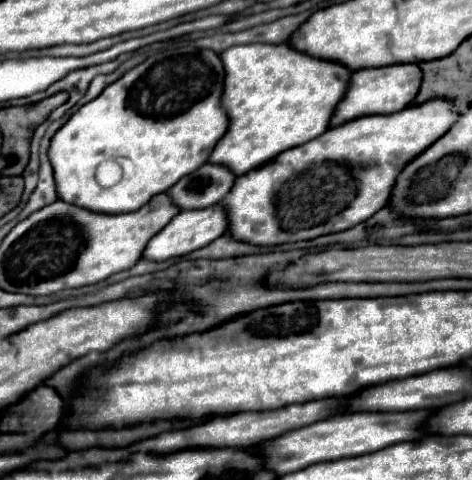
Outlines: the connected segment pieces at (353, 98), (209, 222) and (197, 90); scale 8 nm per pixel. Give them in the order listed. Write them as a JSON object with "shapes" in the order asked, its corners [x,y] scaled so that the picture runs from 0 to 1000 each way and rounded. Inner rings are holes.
{"shapes":[[[[877,131],[750,148],[750,156],[742,156],[742,173],[725,210],[712,219],[699,244],[699,269],[771,240],[826,240],[852,231],[881,202],[890,185],[890,165],[894,165],[894,148]]],[[[453,427],[453,431],[441,431],[441,435],[415,435],[415,440],[381,440],[377,448],[364,452],[364,460],[339,485],[331,485],[314,502],[314,510],[301,527],[301,540],[352,544],[352,540],[364,540],[364,535],[398,531],[398,527],[428,519],[432,510],[449,506],[475,481],[479,481],[479,444],[475,444],[470,427]]],[[[381,98],[381,102],[369,102],[369,106],[347,106],[347,110],[331,110],[322,119],[314,119],[305,131],[297,131],[292,140],[275,144],[271,152],[263,152],[250,169],[242,169],[237,177],[229,177],[203,206],[195,206],[191,215],[182,215],[178,223],[169,223],[148,248],[144,256],[119,273],[119,281],[110,285],[106,294],[106,306],[102,306],[102,331],[110,340],[110,352],[114,352],[114,369],[119,369],[119,402],[127,402],[127,419],[144,419],[144,423],[157,423],[157,427],[169,427],[186,440],[199,440],[199,444],[225,444],[225,448],[250,448],[250,444],[263,444],[263,440],[288,440],[297,435],[301,427],[309,427],[318,419],[318,410],[335,406],[335,402],[347,402],[356,390],[364,390],[364,381],[373,381],[386,365],[398,365],[407,360],[415,348],[432,344],[445,315],[453,310],[458,294],[475,281],[479,265],[483,265],[483,244],[479,244],[479,231],[466,223],[466,198],[470,198],[470,173],[475,173],[475,144],[470,144],[470,127],[462,119],[462,110],[445,106],[445,102],[411,102],[411,98]],[[220,331],[242,331],[254,340],[258,348],[258,377],[246,381],[246,377],[203,377],[199,373],[199,356],[208,348],[212,335]]]]}

